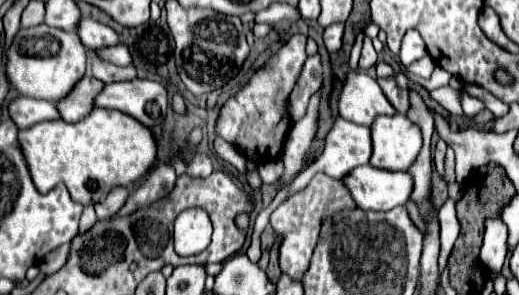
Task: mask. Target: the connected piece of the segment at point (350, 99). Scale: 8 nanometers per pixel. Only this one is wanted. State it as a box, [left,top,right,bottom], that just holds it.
[339,30,397,125]

